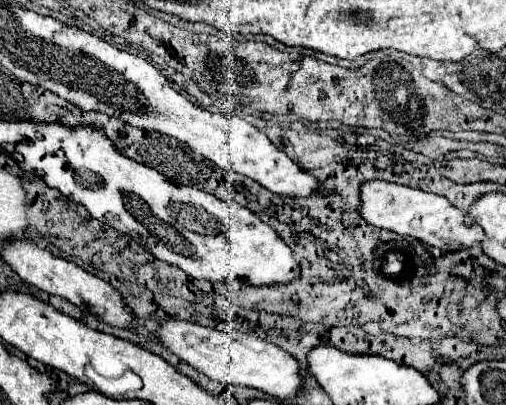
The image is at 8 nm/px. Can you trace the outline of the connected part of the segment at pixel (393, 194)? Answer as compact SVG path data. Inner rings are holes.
M367 181L361 185L361 215L375 227L389 229L403 237L417 237L419 241L443 251L457 251L459 245L475 247L487 239L481 227L477 227L465 211L451 205L445 197L389 181Z

